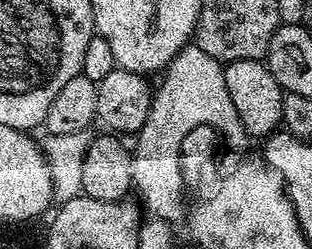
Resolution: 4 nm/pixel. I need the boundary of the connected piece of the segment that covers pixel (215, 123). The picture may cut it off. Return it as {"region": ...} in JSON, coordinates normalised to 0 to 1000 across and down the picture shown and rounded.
{"region":[[[609,173],[583,193],[561,221],[554,249],[519,289],[516,313],[522,321],[513,325],[510,349],[494,353],[490,378],[484,386],[484,434],[478,438],[478,470],[465,470],[465,502],[452,502],[452,518],[429,546],[433,558],[433,590],[426,574],[426,618],[420,627],[420,731],[426,739],[429,763],[439,771],[446,763],[446,783],[458,795],[455,827],[465,835],[471,827],[468,859],[474,867],[494,871],[500,880],[522,880],[535,896],[561,904],[571,900],[567,888],[574,876],[590,876],[593,863],[593,831],[587,847],[587,747],[593,747],[593,723],[587,711],[587,683],[580,679],[580,663],[574,659],[574,602],[580,598],[580,582],[587,578],[587,554],[599,538],[609,534],[619,518],[631,518],[635,510],[679,510],[689,526],[692,546],[708,550],[712,570],[715,558],[731,574],[740,590],[779,590],[798,570],[798,546],[792,538],[792,522],[785,518],[785,502],[772,502],[772,470],[760,470],[760,434],[747,426],[747,406],[734,390],[734,357],[721,341],[721,293],[715,285],[718,257],[692,245],[689,233],[673,229],[651,197],[622,173]]]}

